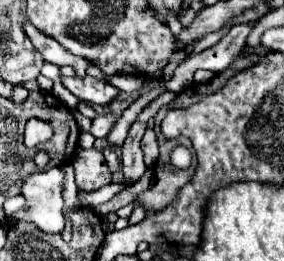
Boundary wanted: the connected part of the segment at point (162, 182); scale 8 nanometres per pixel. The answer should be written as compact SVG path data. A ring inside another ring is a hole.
M155 116L155 128L157 132L157 140L159 140L159 146L161 146L161 154L155 162L155 182L149 190L145 190L143 194L139 194L135 198L135 204L143 204L145 210L163 210L163 206L167 206L175 194L179 192L179 188L185 186L185 182L191 180L193 176L193 166L187 168L187 170L179 170L175 168L171 162L169 162L169 152L177 146L184 146L188 148L193 155L195 155L191 141L180 136L176 139L166 139L159 130L157 130L157 116ZM181 139L188 139L187 142L181 142Z

